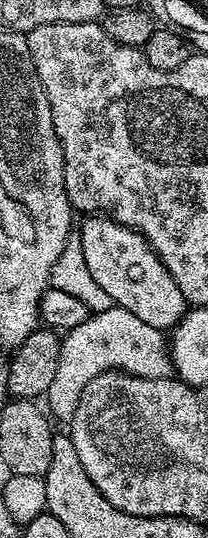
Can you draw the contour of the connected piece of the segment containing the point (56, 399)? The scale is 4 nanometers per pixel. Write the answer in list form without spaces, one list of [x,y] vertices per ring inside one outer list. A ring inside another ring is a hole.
[[[112,305],[109,309],[93,313],[86,319],[84,324],[77,325],[76,328],[67,331],[61,337],[60,360],[57,361],[56,376],[53,377],[52,384],[49,385],[45,396],[45,403],[54,420],[61,420],[63,423],[69,423],[76,411],[76,401],[80,399],[85,385],[99,376],[103,372],[118,370],[124,371],[128,375],[139,377],[149,377],[150,380],[170,378],[174,372],[171,363],[169,343],[164,335],[151,325],[141,321],[139,317],[133,315],[124,307]]]

